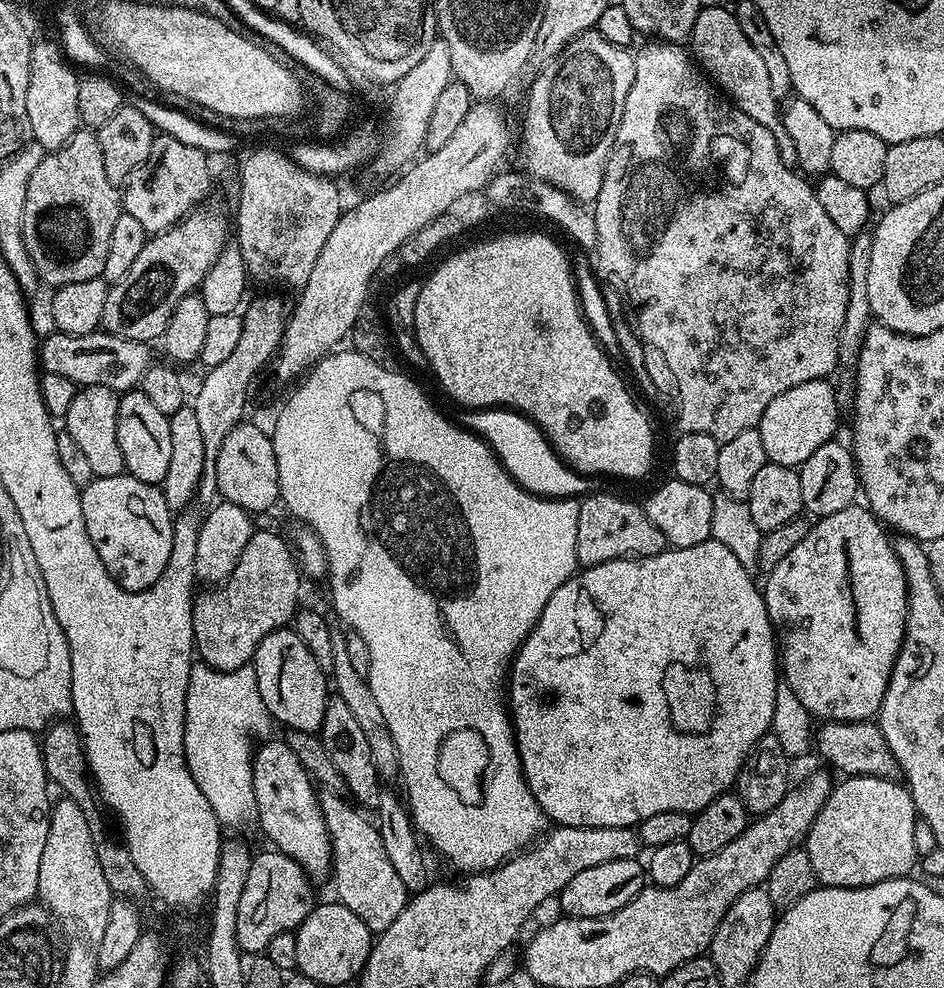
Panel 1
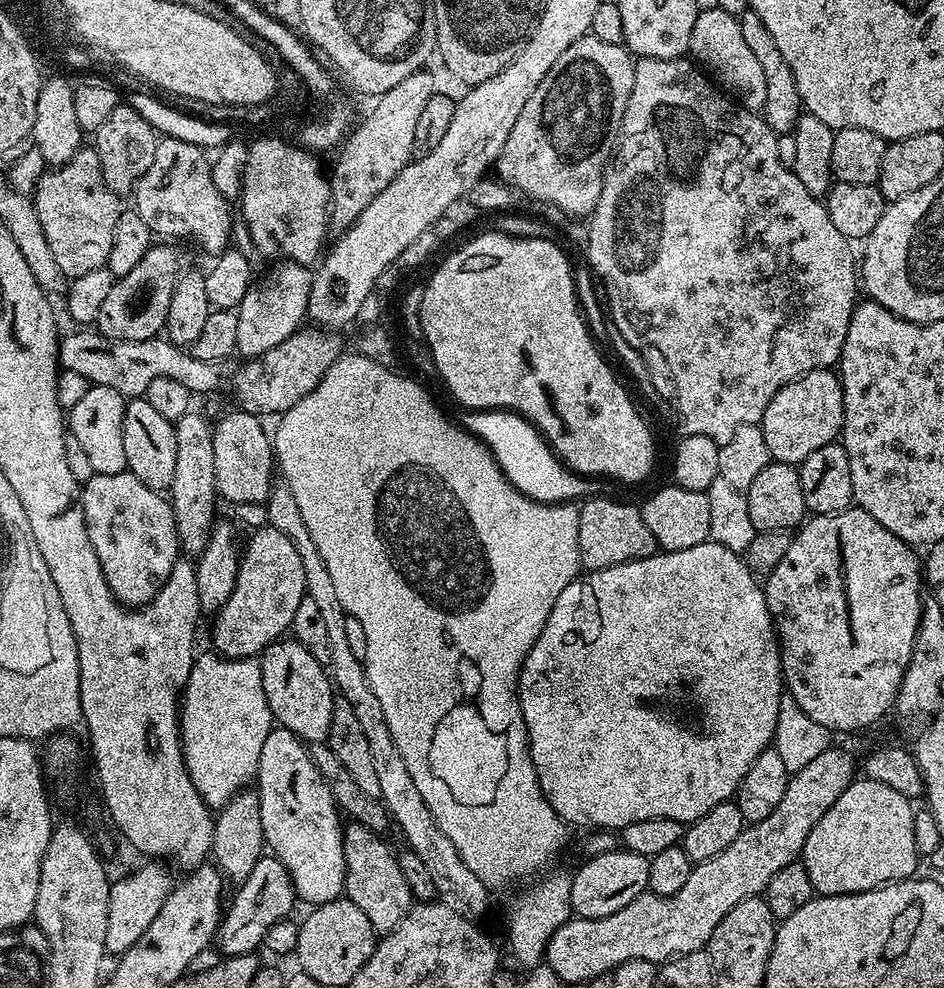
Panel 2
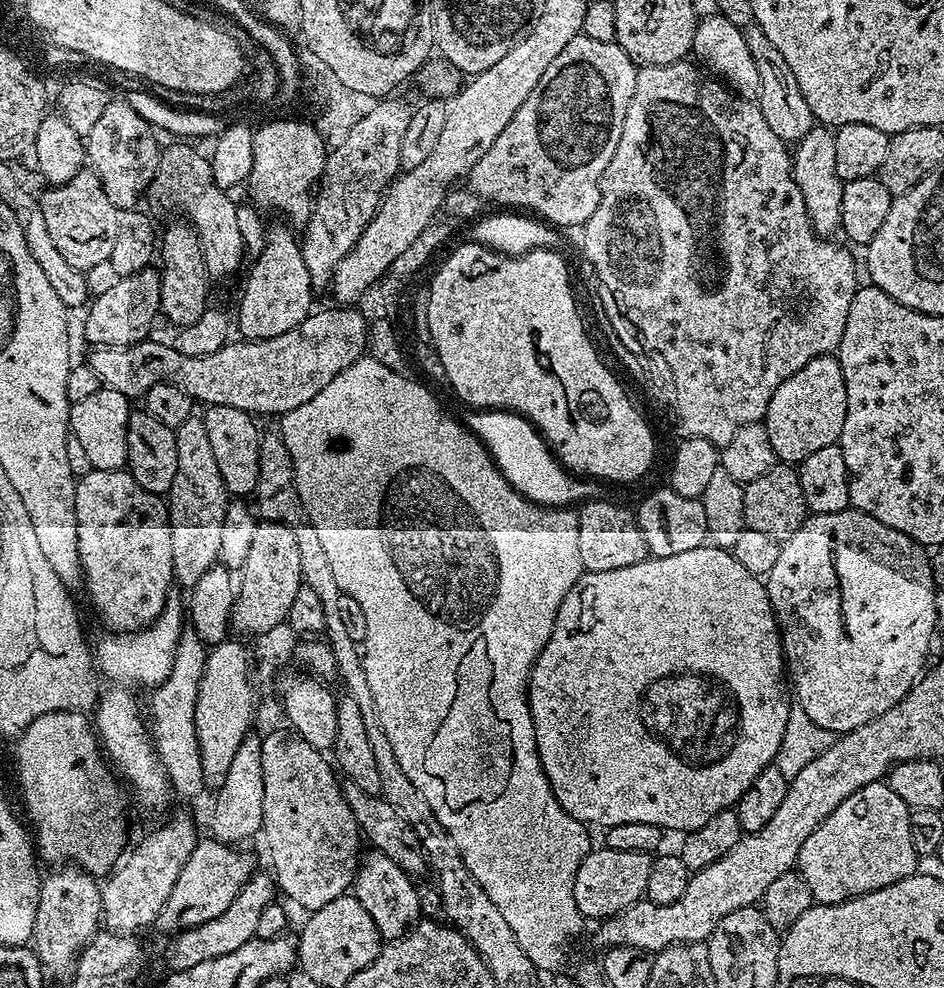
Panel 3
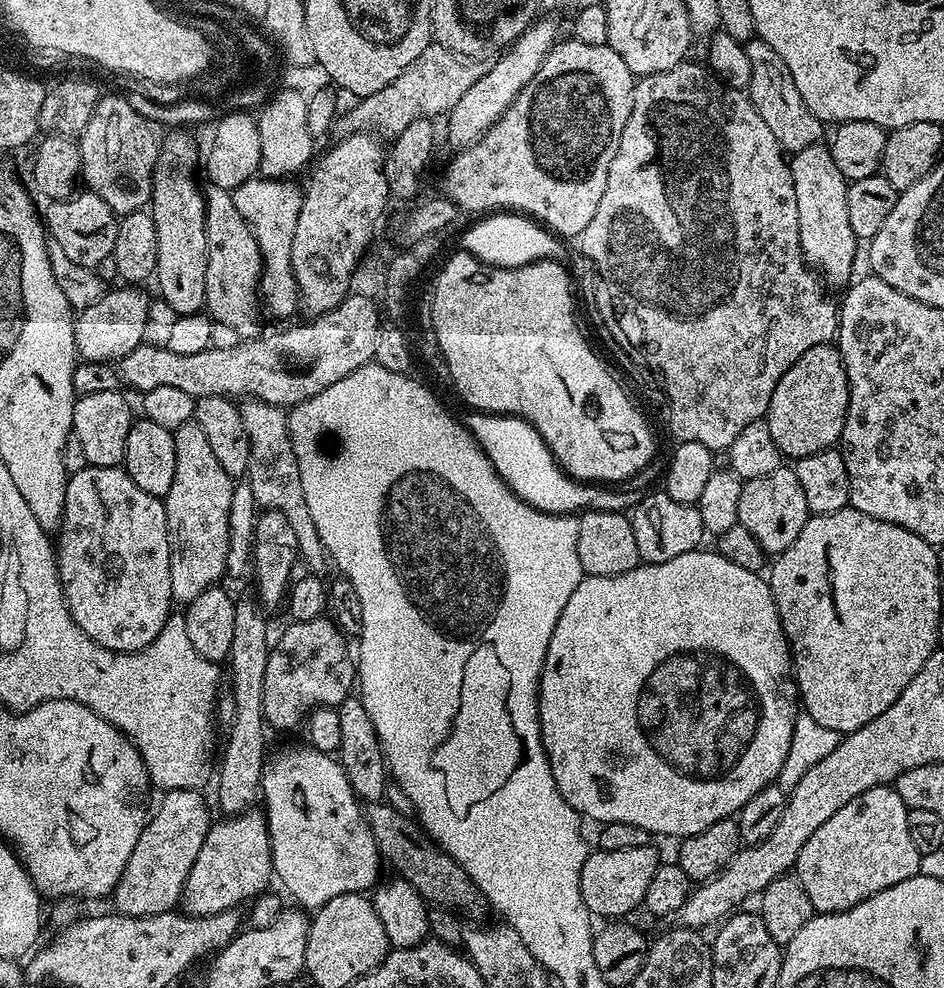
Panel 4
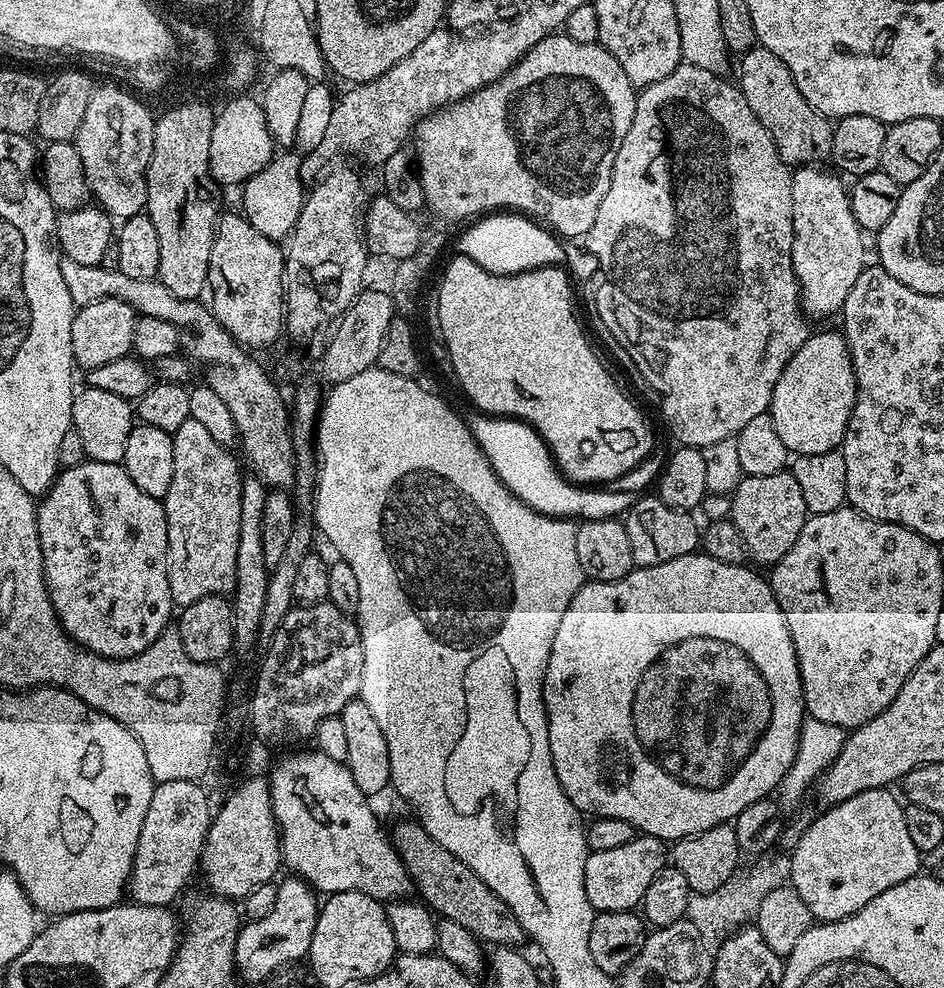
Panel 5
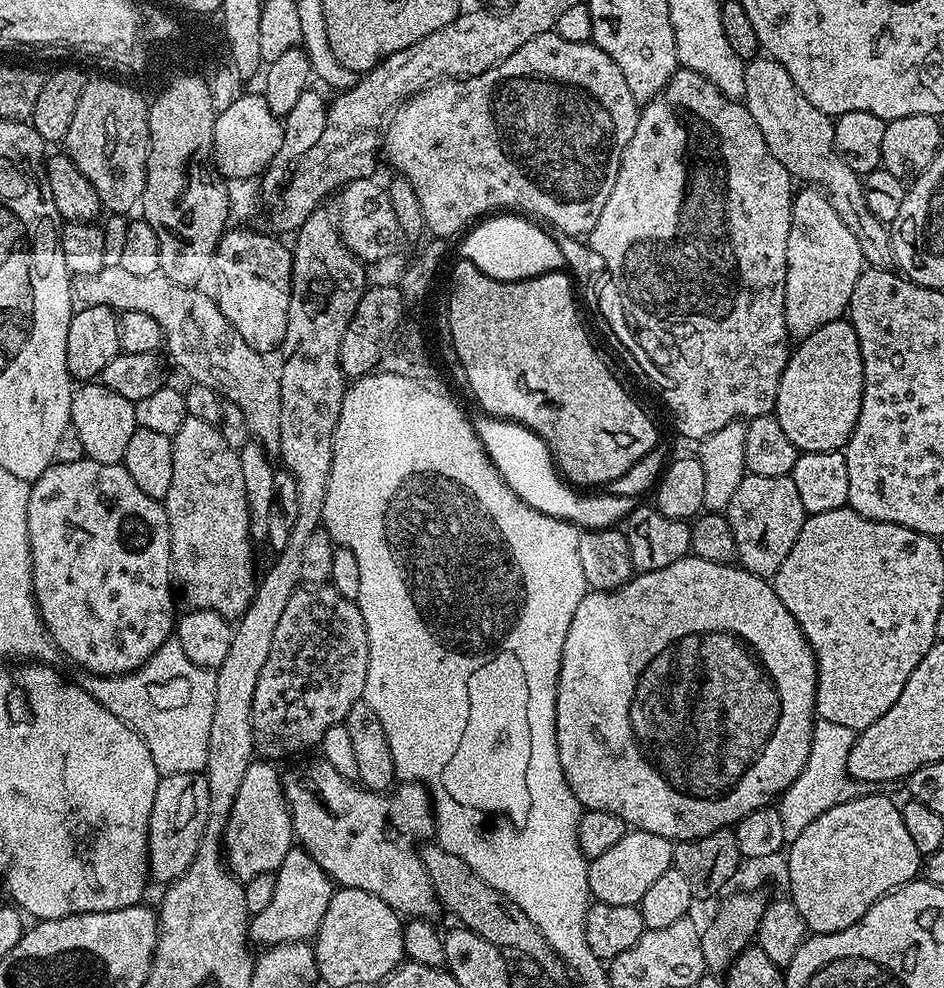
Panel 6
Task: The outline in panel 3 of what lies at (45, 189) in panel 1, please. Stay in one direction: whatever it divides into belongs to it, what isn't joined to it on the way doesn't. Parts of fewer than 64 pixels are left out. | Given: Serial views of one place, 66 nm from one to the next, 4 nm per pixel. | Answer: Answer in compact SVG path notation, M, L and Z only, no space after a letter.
M85 170L74 174L70 182L51 185L47 191L45 196L39 197L39 201L42 214L46 217L46 227L62 258L66 258L70 266L81 270L98 266L98 262L106 262L114 250L121 209L116 208L110 198L106 198L106 190L102 190L98 174Z

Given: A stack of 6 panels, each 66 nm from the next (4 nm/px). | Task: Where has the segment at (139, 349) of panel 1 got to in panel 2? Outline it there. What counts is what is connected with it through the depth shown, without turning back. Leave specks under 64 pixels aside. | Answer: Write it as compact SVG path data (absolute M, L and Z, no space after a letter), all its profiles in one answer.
M76 330L73 336L60 340L58 364L63 370L82 374L89 385L110 386L110 390L118 390L118 394L126 398L143 397L146 386L150 386L154 378L174 378L174 382L182 382L193 394L216 392L224 384L223 363L202 362L202 358L194 358L191 351L167 338L111 340L96 330Z

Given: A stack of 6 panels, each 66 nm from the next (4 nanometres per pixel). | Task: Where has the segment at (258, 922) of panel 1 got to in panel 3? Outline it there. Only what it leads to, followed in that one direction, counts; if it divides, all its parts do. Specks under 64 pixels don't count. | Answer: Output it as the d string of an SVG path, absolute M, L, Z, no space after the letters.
M257 871L240 891L238 898L234 898L234 902L230 902L230 906L222 910L218 918L200 924L197 928L183 929L173 939L177 940L168 948L169 965L167 967L181 972L190 966L198 966L198 962L210 962L210 958L222 958L222 954L231 954L240 946L246 946L246 942L256 939L262 910L266 910L266 906L273 904L278 896L275 879L267 871L265 872Z

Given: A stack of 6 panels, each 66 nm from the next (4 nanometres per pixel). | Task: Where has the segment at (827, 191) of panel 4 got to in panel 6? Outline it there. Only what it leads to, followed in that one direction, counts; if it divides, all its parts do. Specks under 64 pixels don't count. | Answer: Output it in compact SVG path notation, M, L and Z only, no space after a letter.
M804 186L792 198L792 221L786 238L786 286L784 317L789 337L804 340L826 322L841 319L847 313L850 294L864 273L866 261L858 238L838 218L838 210L828 196L815 186Z

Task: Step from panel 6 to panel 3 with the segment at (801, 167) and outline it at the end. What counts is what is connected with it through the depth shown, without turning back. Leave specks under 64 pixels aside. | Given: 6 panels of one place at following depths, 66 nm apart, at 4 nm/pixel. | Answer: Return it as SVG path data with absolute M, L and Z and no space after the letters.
M744 28L744 37L758 70L758 103L762 110L762 118L766 118L770 130L774 130L780 140L795 142L802 139L814 127L814 117L810 106L806 106L806 98L802 98L802 90L798 90L798 81L795 80L794 74L790 74L790 66L786 66L786 58L778 54L777 48L770 42L770 38L766 38L766 34L762 34L760 28Z

